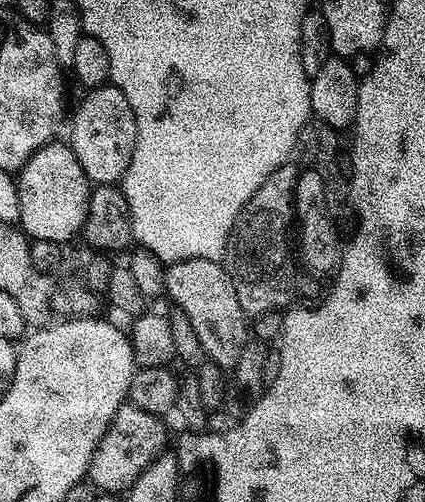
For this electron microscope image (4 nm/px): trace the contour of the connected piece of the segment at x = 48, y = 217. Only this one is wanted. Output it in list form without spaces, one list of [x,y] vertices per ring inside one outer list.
[[[53,140],[38,148],[38,152],[34,152],[34,156],[30,156],[28,163],[18,171],[16,191],[20,201],[18,226],[29,239],[66,244],[75,234],[79,235],[83,231],[88,214],[90,183],[82,172],[82,164],[78,164],[71,145],[64,143],[63,146],[60,140]]]

